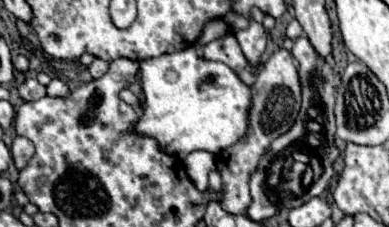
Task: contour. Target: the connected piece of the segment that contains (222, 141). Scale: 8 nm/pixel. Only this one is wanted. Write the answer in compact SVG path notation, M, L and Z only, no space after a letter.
M194 47L178 53L146 59L140 63L140 117L132 125L134 133L154 137L164 153L186 159L192 151L220 153L234 145L248 129L250 87L224 63L206 61Z

